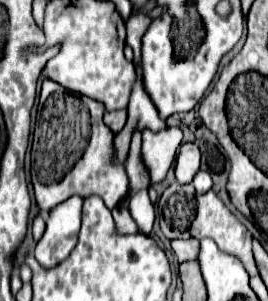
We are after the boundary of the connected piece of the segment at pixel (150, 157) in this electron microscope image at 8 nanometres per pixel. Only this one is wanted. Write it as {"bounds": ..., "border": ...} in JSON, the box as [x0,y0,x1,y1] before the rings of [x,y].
{"bounds":[142,128,182,184],"border":[[[166,128],[166,132],[142,132],[142,156],[144,164],[150,170],[152,184],[162,182],[168,170],[174,166],[176,152],[182,142],[180,128]]]}

